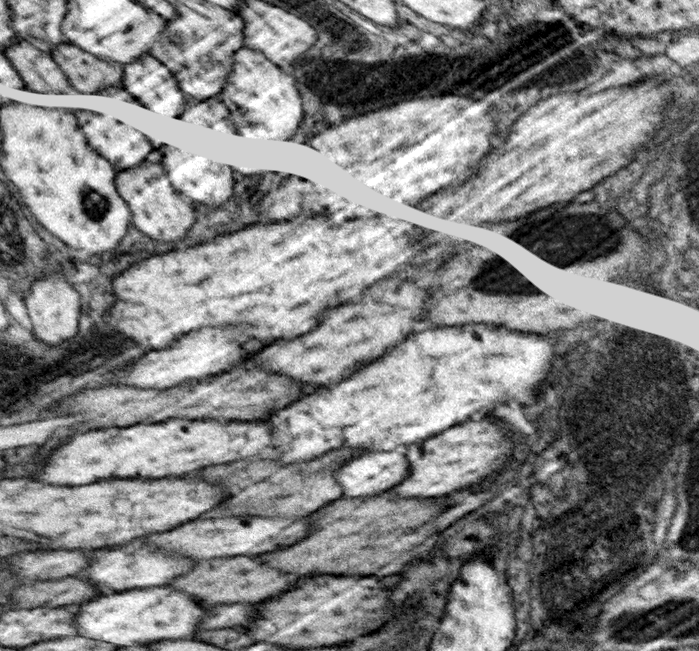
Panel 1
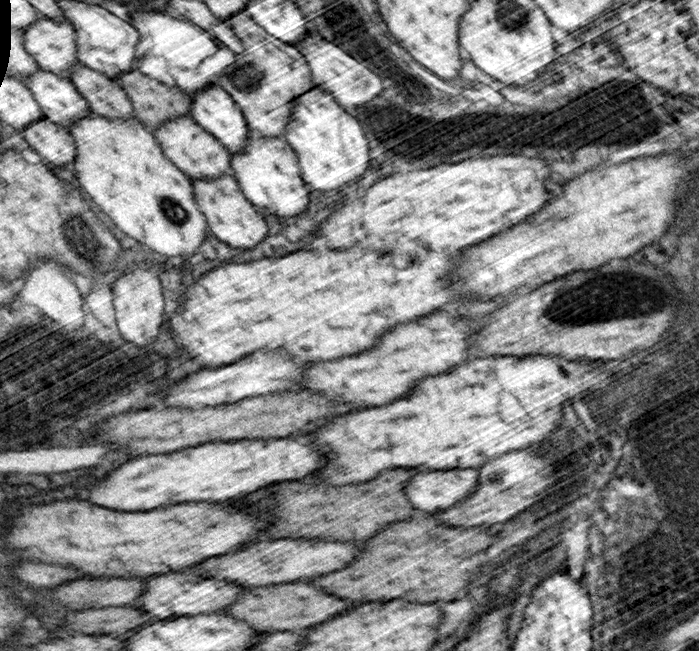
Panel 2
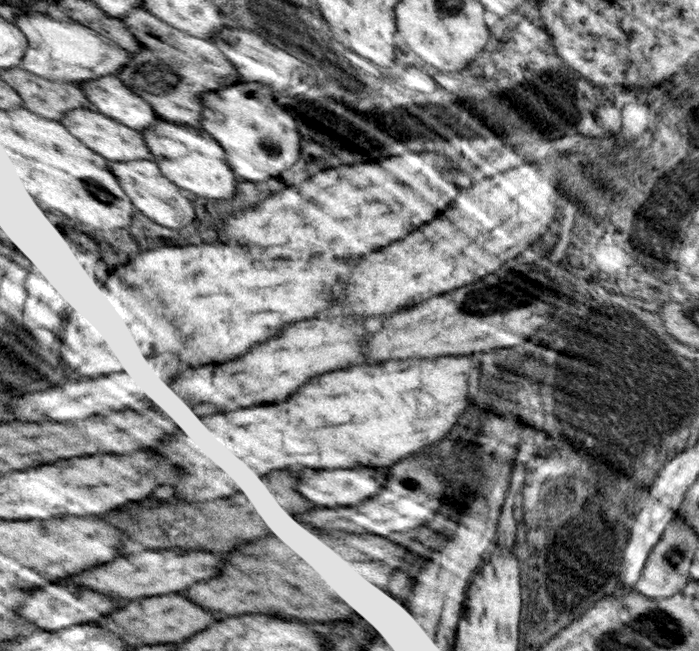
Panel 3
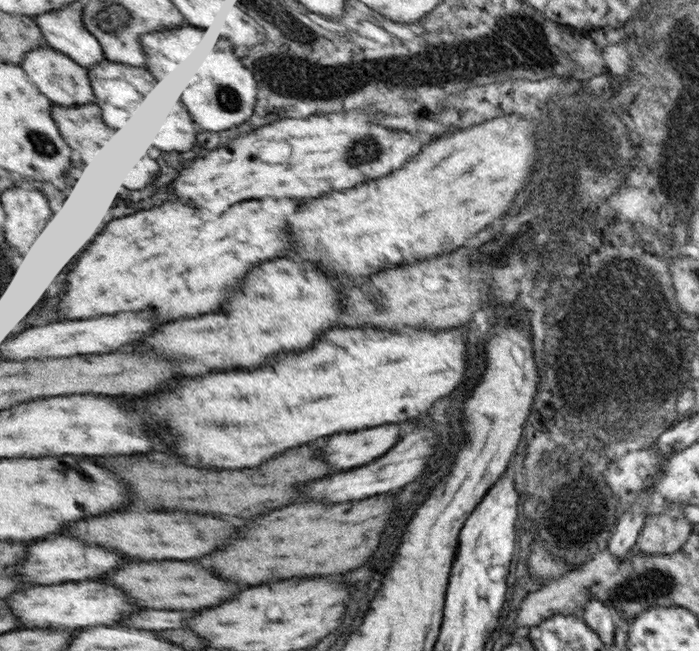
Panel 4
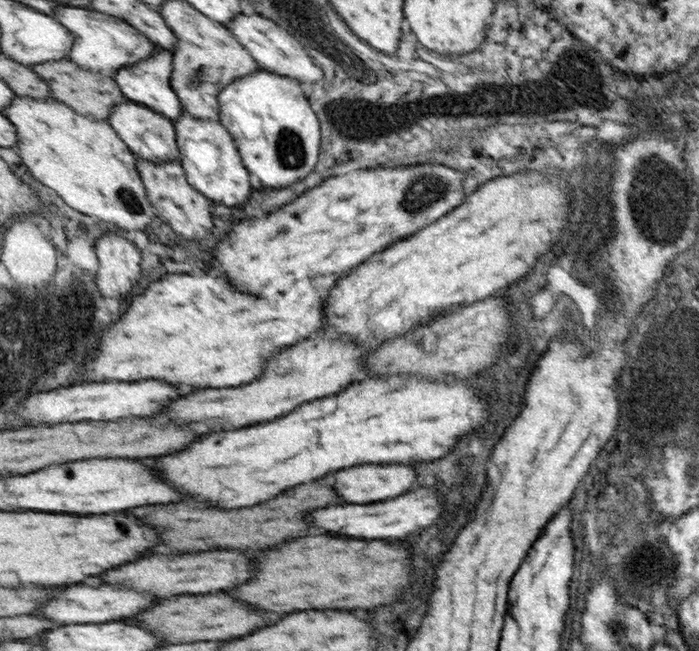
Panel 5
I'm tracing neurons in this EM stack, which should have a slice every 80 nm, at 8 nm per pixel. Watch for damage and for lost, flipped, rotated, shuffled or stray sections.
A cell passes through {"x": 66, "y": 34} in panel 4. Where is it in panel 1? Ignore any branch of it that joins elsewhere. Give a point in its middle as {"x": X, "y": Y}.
{"x": 157, "y": 87}

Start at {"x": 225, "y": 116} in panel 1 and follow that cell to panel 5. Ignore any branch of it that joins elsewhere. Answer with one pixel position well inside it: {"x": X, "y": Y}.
{"x": 211, "y": 161}

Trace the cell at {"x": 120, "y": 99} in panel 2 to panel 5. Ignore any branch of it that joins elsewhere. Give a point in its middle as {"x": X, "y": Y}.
{"x": 24, "y": 80}

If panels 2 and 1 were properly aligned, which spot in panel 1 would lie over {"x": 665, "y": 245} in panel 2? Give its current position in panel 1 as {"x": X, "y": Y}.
{"x": 597, "y": 187}

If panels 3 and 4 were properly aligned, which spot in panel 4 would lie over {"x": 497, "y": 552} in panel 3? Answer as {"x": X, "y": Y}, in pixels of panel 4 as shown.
{"x": 494, "y": 500}

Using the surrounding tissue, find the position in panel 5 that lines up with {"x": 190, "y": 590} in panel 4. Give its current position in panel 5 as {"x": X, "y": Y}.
{"x": 243, "y": 617}

